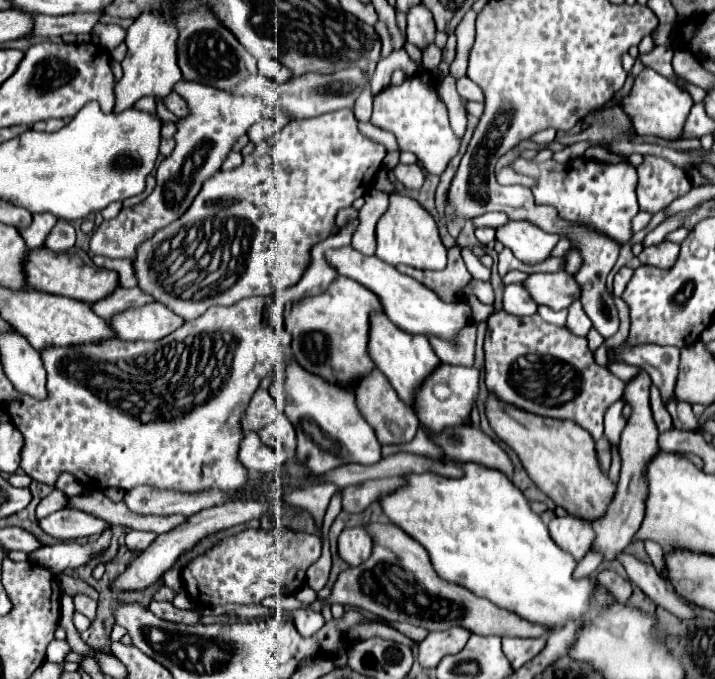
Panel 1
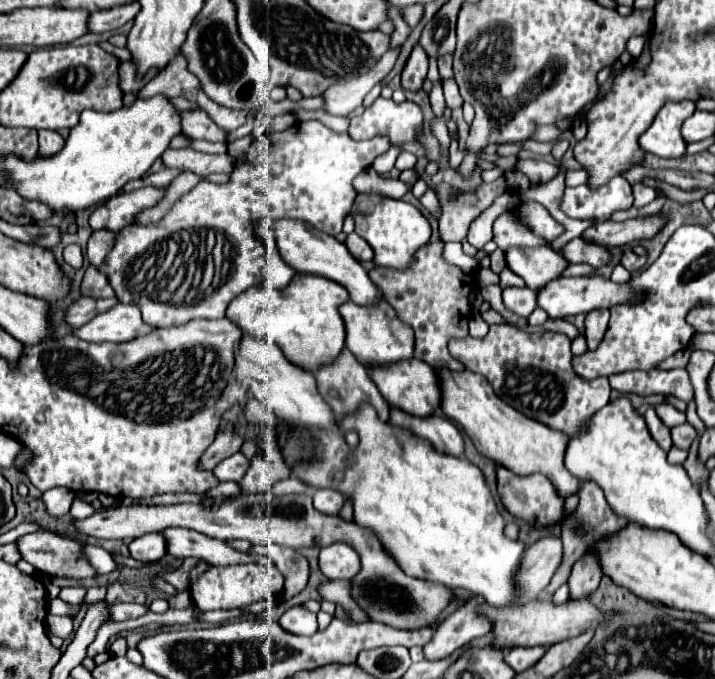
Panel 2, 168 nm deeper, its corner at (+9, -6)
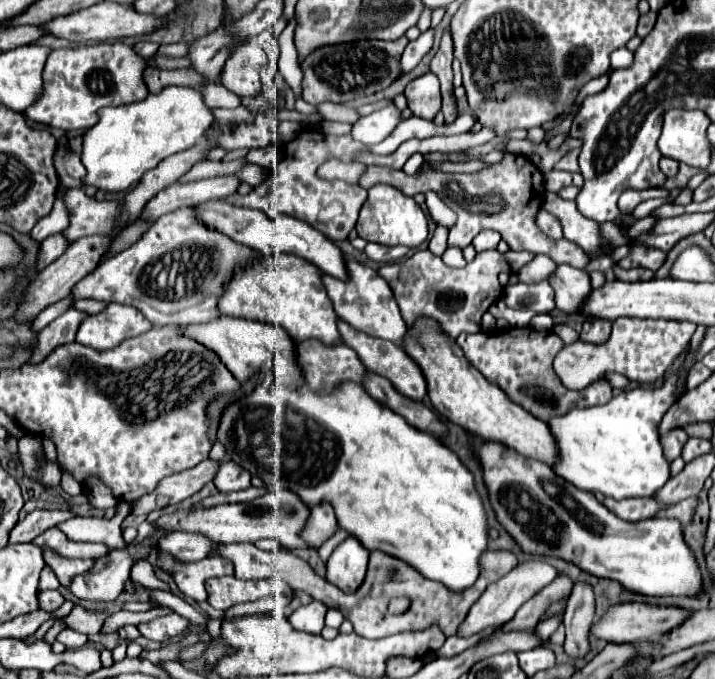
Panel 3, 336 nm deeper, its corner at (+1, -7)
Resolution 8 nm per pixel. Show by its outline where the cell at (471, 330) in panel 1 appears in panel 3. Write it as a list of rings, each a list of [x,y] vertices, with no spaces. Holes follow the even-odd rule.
[[[425,249],[425,251],[415,251],[405,261],[383,265],[379,269],[379,275],[389,283],[395,301],[401,309],[401,315],[409,327],[413,327],[417,319],[427,317],[437,321],[447,337],[457,339],[459,333],[481,331],[483,313],[491,307],[491,303],[495,303],[501,297],[503,291],[497,275],[501,271],[517,273],[517,269],[529,263],[533,257],[535,255],[529,251],[509,251],[509,255],[503,255],[491,249],[491,251],[477,253],[475,259],[463,269],[451,269],[441,261],[441,257]],[[493,287],[499,287],[499,293],[495,293]]]

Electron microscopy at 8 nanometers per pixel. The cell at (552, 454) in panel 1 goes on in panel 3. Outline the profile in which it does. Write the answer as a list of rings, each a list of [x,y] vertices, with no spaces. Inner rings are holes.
[[[419,319],[415,327],[411,327],[411,331],[407,333],[405,351],[421,367],[427,379],[427,393],[431,393],[433,407],[451,423],[457,423],[459,427],[473,433],[475,437],[481,437],[483,441],[503,443],[529,459],[547,463],[551,467],[559,465],[561,455],[559,455],[559,447],[555,443],[555,437],[549,425],[535,419],[529,411],[513,403],[505,395],[505,391],[489,383],[463,357],[463,351],[459,349],[459,345],[447,335],[443,335],[443,331],[437,327],[435,321]]]

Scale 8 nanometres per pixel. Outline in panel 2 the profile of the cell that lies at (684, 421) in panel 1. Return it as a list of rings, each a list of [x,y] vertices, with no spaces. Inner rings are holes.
[[[681,424],[671,428],[671,436],[673,436],[673,446],[681,448],[681,450],[689,450],[689,446],[693,444],[693,440],[697,438],[697,430],[691,424]]]

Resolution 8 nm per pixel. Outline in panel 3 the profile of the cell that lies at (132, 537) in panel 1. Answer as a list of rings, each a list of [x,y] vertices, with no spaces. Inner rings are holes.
[[[175,531],[159,539],[159,549],[167,551],[179,561],[199,561],[211,553],[213,541],[199,533],[185,533],[185,531]]]

